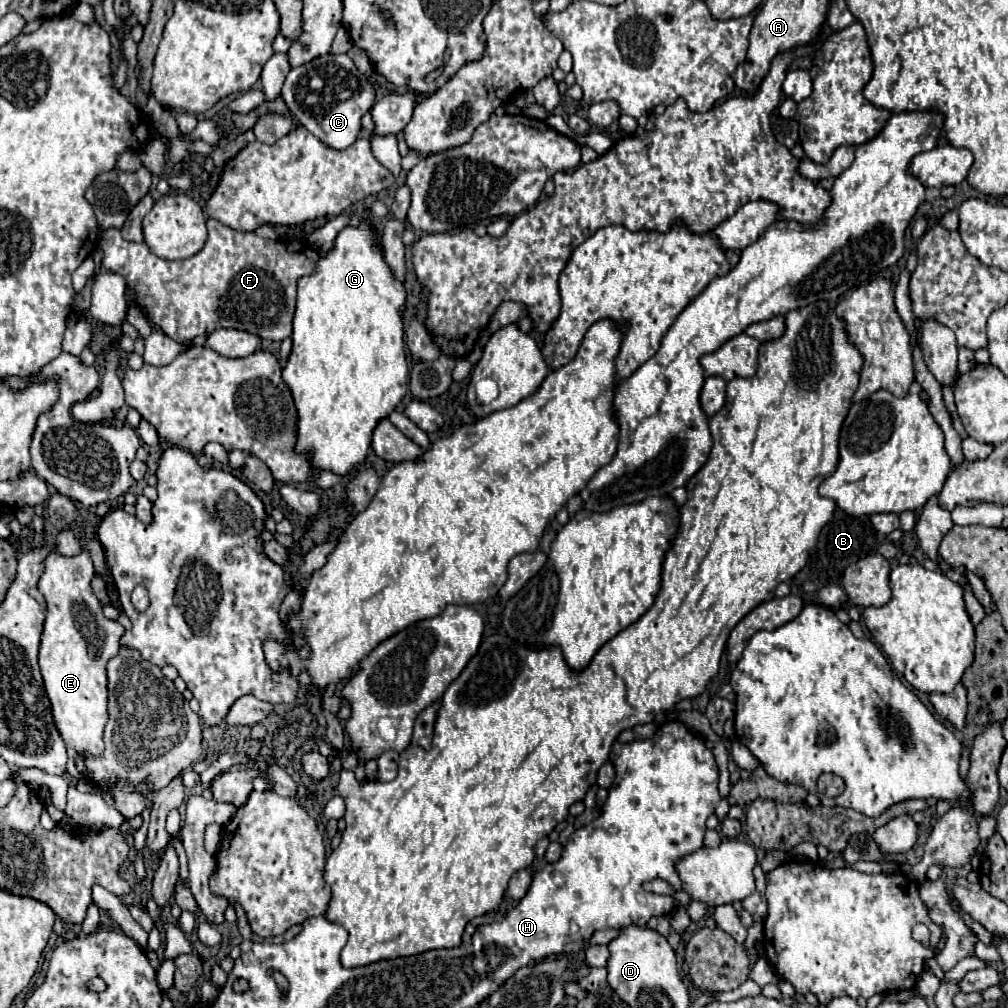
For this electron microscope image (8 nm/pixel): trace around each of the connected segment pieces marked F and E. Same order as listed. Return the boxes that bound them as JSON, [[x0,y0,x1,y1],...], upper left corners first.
[[100,218,318,342],[38,550,124,756]]

